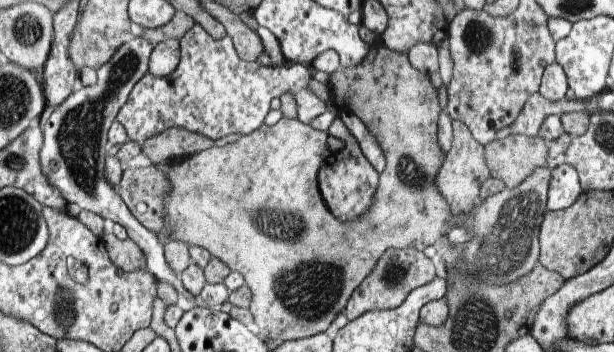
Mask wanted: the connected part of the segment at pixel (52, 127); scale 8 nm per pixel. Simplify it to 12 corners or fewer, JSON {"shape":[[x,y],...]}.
{"shape":[[125,39],[47,118],[42,173],[68,204],[126,228],[146,268],[195,298],[105,178],[108,130],[148,73]]}

